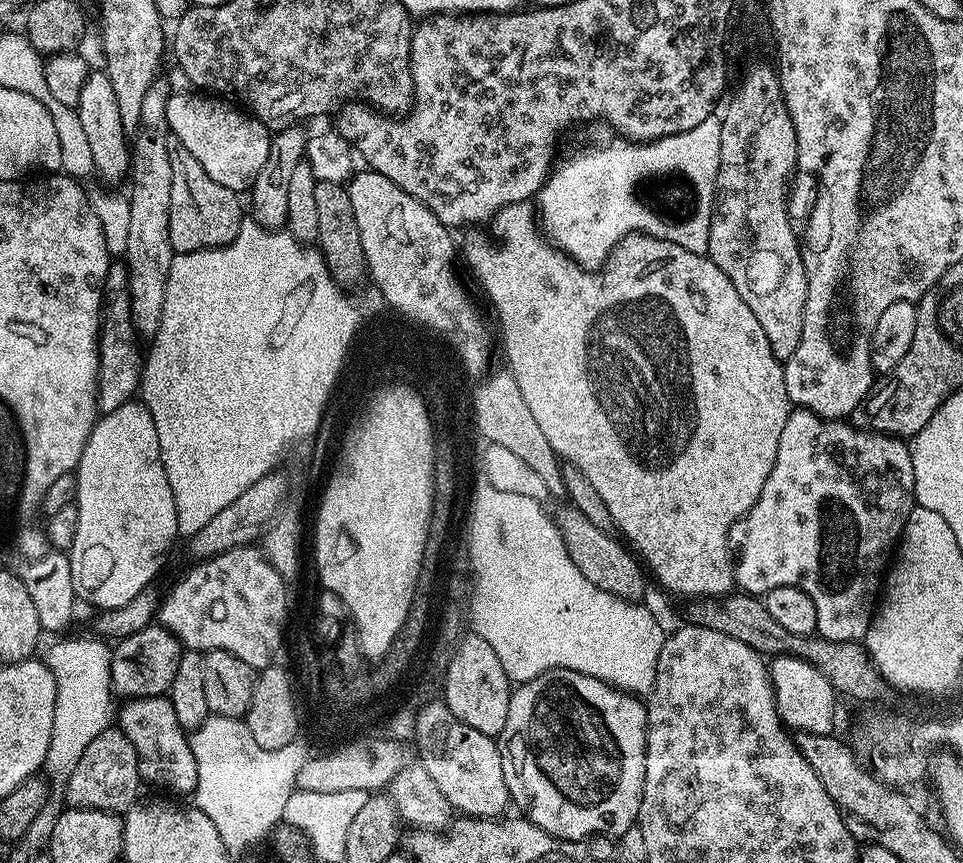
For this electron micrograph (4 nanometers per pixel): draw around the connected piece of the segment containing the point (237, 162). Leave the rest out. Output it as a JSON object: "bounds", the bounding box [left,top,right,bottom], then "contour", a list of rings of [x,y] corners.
{"bounds":[166,90,270,193],"contour":[[[196,90],[187,91],[173,91],[168,97],[166,118],[169,133],[176,136],[190,154],[194,154],[198,166],[202,166],[214,182],[234,193],[247,193],[258,178],[258,170],[262,170],[266,162],[266,154],[270,154],[270,130],[259,118],[233,106],[227,99]]]}

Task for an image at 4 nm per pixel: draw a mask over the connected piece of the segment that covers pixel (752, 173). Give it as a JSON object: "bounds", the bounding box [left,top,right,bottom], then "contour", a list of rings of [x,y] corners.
{"bounds":[707,101,808,362],"contour":[[[782,101],[782,108],[762,110],[752,110],[752,116],[740,116],[746,118],[740,124],[720,121],[720,174],[716,179],[707,255],[728,275],[730,282],[734,282],[734,290],[742,294],[742,302],[754,310],[754,318],[758,318],[762,330],[766,330],[766,338],[770,338],[772,353],[783,362],[794,354],[794,350],[798,350],[798,342],[802,342],[802,318],[808,297],[808,275],[804,269],[802,244],[796,241],[796,232],[788,217],[788,179],[798,168],[798,161],[794,159],[794,154],[798,154],[798,142],[785,101]]]}

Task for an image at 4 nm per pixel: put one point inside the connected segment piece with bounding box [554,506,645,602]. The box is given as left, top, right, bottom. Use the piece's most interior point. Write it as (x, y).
(612, 568)

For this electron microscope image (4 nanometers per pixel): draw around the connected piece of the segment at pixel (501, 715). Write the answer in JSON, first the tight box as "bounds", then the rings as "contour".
{"bounds":[442,634,513,737],"contour":[[[469,634],[464,636],[449,663],[448,671],[442,677],[442,683],[443,698],[460,723],[467,728],[482,730],[482,734],[487,736],[499,737],[506,726],[513,685],[498,660],[498,654],[486,638]]]}

